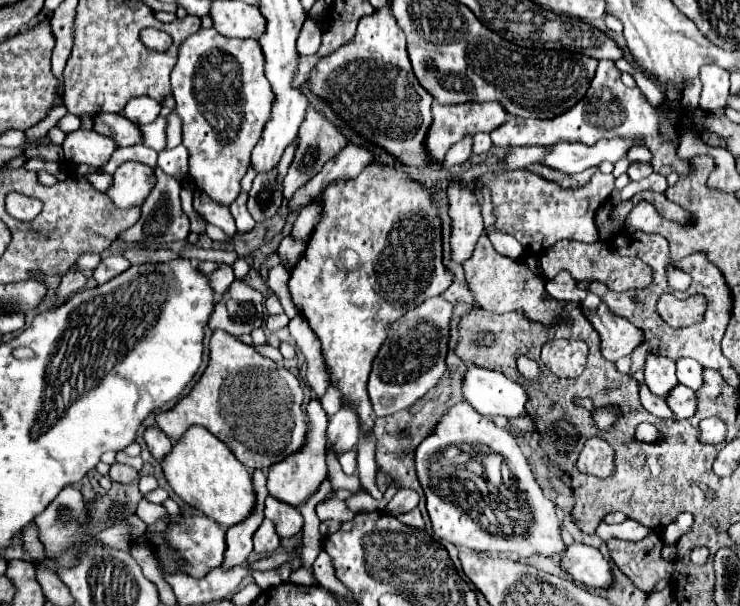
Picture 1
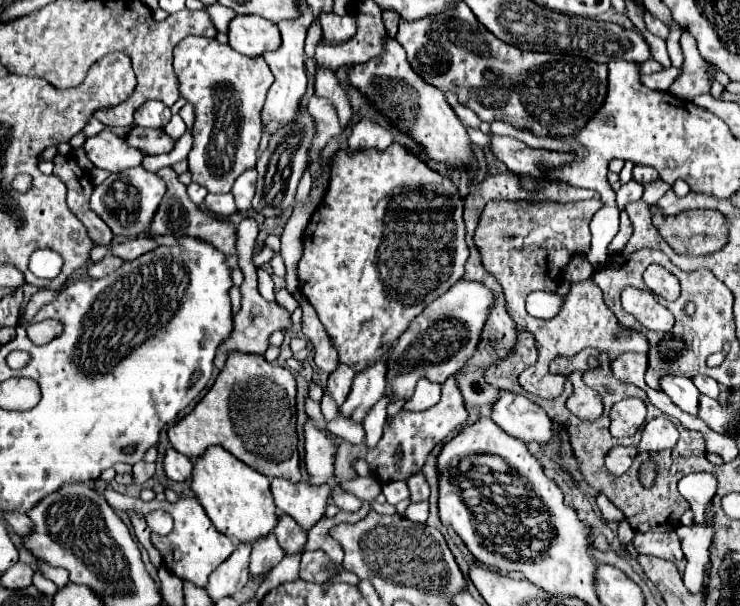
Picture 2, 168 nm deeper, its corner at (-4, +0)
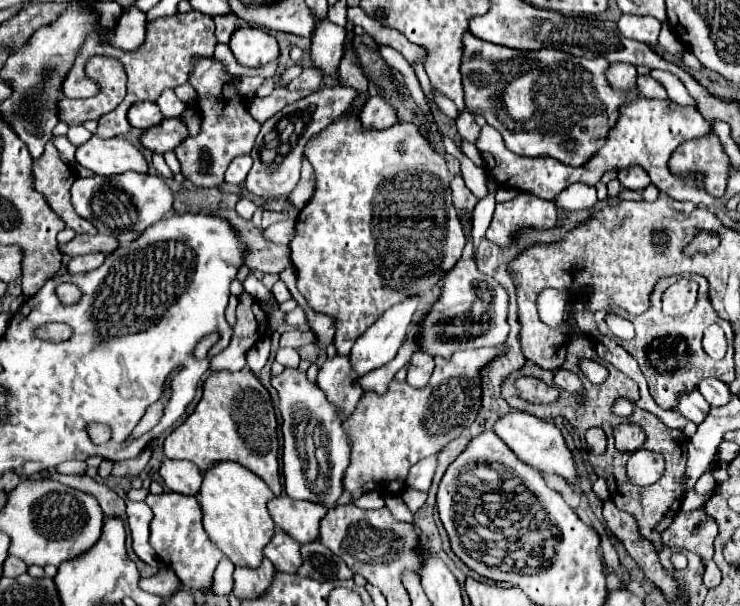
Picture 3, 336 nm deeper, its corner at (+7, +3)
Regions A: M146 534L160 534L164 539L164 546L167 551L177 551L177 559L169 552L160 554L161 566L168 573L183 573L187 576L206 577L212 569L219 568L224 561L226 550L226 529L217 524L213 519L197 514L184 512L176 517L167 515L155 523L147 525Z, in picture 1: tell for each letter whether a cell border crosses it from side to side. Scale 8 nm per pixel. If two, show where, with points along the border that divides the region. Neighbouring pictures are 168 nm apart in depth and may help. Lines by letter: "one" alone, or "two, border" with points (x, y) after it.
A: one

